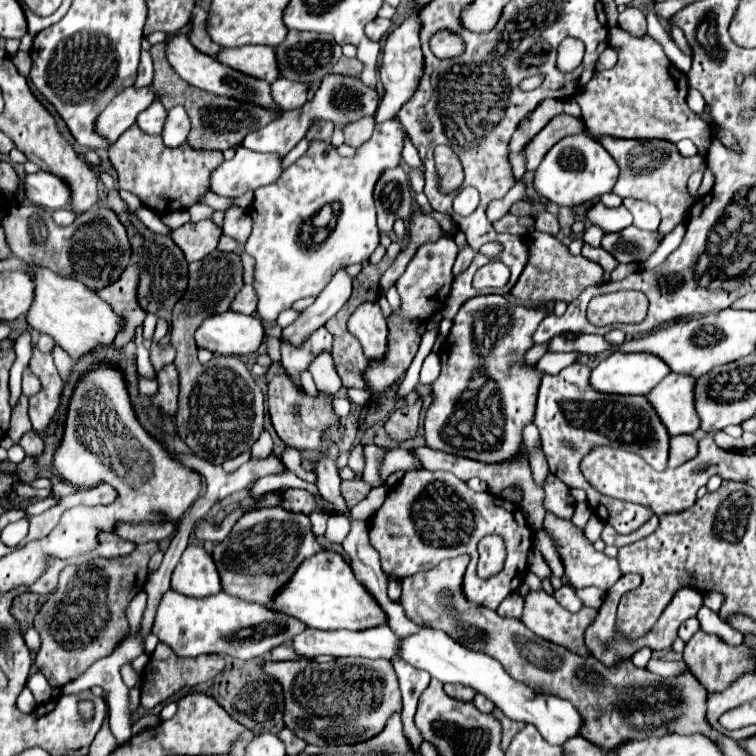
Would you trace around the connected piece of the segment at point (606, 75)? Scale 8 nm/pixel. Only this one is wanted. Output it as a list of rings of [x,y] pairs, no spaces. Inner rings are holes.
[[[620,26],[610,28],[608,44],[618,50],[616,66],[594,72],[584,90],[574,96],[582,108],[586,128],[596,136],[612,134],[614,138],[638,140],[660,138],[672,144],[688,138],[696,144],[698,154],[706,158],[710,146],[710,124],[688,108],[688,78],[670,62],[664,48],[652,36],[632,36]]]

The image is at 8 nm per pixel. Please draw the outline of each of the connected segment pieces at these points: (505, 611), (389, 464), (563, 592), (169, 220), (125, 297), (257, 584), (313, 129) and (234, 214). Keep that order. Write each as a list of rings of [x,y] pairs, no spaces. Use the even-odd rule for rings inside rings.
[[[514,592],[514,594],[510,594],[508,598],[502,600],[502,604],[498,606],[496,612],[500,616],[516,616],[516,618],[520,618],[522,610],[524,610],[524,598],[518,592]]]
[[[400,446],[386,448],[386,452],[382,456],[382,464],[380,464],[380,480],[386,482],[386,478],[392,472],[408,470],[412,466],[420,466],[420,462],[416,458],[412,458],[412,454],[408,454],[408,450],[402,450]]]
[[[562,586],[560,590],[556,590],[554,592],[554,598],[566,608],[566,610],[570,610],[570,612],[576,612],[576,610],[580,610],[584,604],[582,604],[582,600],[576,596],[576,590],[572,588],[572,586]]]
[[[187,210],[172,211],[162,217],[162,221],[172,229],[179,228],[184,224],[190,222],[190,215]]]
[[[128,266],[124,274],[112,282],[112,286],[104,286],[104,290],[94,290],[104,302],[120,314],[120,334],[116,334],[116,346],[124,346],[134,338],[136,328],[144,322],[146,312],[140,308],[136,300],[136,288],[138,288],[138,266]]]
[[[278,506],[248,510],[248,514],[242,514],[232,532],[214,546],[212,556],[220,572],[222,592],[238,596],[246,602],[266,604],[280,590],[280,586],[284,586],[288,578],[292,578],[298,564],[320,550],[322,546],[312,534],[310,518]]]
[[[312,122],[306,138],[308,140],[330,140],[334,132],[334,124],[332,122]]]
[[[236,206],[230,208],[230,210],[226,210],[222,232],[228,234],[230,238],[234,238],[240,246],[244,246],[244,242],[248,240],[250,228],[252,228],[252,220],[250,220],[248,210],[236,208]]]

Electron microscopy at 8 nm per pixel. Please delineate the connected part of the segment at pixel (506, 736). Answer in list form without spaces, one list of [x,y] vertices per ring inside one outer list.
[[[498,708],[492,710],[492,716],[502,724],[502,750],[506,750],[508,744],[510,744],[510,740],[514,738],[514,734],[524,728],[524,722],[512,722],[512,720],[506,718]]]

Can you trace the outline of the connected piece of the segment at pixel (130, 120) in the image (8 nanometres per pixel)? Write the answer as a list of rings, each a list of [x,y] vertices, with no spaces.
[[[134,86],[120,92],[100,114],[96,120],[96,132],[102,138],[108,138],[110,144],[116,142],[120,134],[124,134],[134,122],[136,116],[154,100],[152,88],[142,88],[136,90]]]

